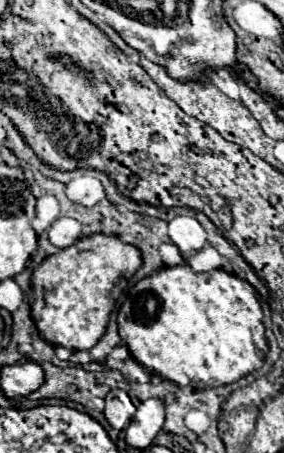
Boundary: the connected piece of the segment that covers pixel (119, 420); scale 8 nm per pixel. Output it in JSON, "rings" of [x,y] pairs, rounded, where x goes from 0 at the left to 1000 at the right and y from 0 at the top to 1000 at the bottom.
{"rings":[[[387,861],[387,870],[373,874],[366,918],[394,945],[408,945],[408,949],[451,945],[472,909],[479,909],[479,901],[437,861]]]}

